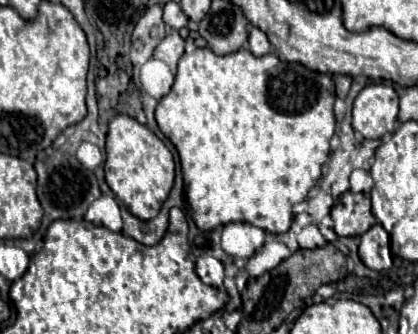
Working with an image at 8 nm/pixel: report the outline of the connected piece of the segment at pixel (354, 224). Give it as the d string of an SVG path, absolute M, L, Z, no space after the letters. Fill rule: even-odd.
M350 190L336 200L330 216L334 222L332 228L338 236L362 236L376 222L370 210L370 198Z

